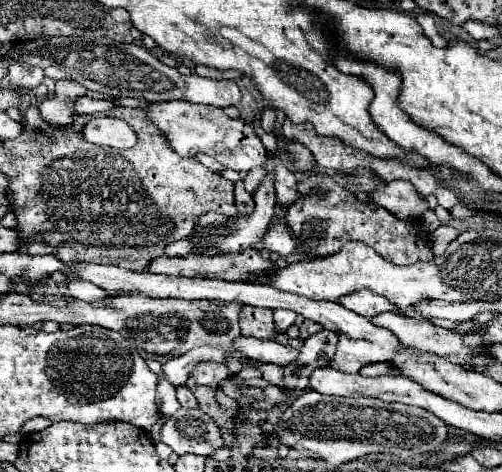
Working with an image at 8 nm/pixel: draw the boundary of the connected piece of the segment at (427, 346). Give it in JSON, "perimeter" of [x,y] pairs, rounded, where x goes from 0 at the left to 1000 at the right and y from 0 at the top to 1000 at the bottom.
{"perimeter":[[[785,661],[785,665],[753,665],[753,669],[737,674],[737,678],[741,678],[749,691],[761,691],[761,695],[777,699],[805,733],[833,737],[833,742],[845,742],[845,746],[861,746],[861,750],[873,750],[873,754],[888,754],[888,758],[896,758],[896,763],[908,767],[908,771],[924,771],[928,754],[932,754],[944,737],[956,737],[956,733],[960,733],[960,712],[956,712],[956,708],[912,708],[912,703],[900,703],[900,699],[869,695],[869,691],[861,691],[857,682],[841,682],[841,678],[805,669],[805,665],[797,665],[797,661]]]}

